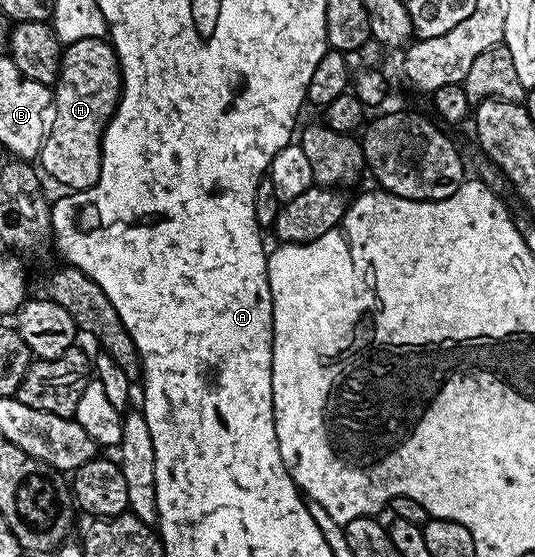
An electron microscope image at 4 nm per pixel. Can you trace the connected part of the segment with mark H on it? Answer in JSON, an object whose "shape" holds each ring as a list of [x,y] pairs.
{"shape":[[[104,37],[78,39],[64,45],[60,54],[60,75],[54,86],[54,112],[50,117],[48,133],[44,136],[44,145],[40,148],[38,165],[45,174],[49,173],[54,180],[68,191],[89,189],[98,183],[100,178],[100,144],[106,127],[120,102],[120,64],[112,49],[111,40]]]}

